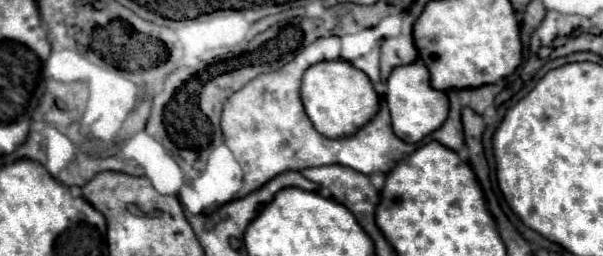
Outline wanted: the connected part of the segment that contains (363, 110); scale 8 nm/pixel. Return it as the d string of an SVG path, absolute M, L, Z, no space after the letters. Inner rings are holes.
M344 60L318 62L304 72L302 104L314 128L326 138L342 138L354 134L378 112L378 94L364 72Z

